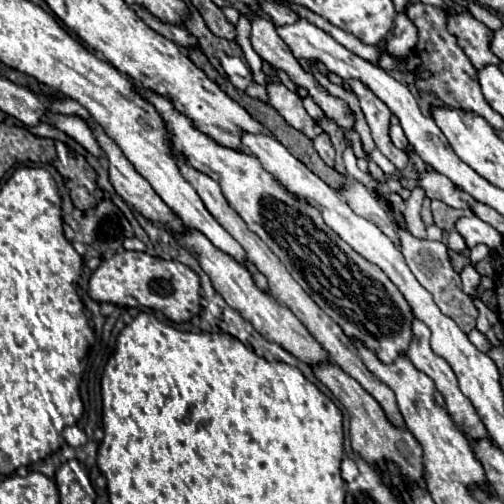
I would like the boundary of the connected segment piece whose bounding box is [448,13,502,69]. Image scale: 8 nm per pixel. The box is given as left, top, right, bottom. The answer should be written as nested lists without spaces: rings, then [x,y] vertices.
[[[458,13],[456,17],[448,17],[448,31],[458,39],[458,45],[464,49],[476,69],[484,69],[484,65],[502,63],[490,51],[492,29],[474,19],[470,13]]]

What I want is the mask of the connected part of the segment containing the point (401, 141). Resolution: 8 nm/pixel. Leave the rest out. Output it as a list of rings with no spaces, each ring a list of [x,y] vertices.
[[[390,125],[390,139],[398,149],[406,149],[408,147],[408,139],[404,137],[404,131],[400,129],[400,125]]]

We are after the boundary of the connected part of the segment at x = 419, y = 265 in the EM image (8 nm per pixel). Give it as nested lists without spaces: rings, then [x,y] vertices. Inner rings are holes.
[[[398,229],[398,237],[400,237],[400,249],[402,249],[404,257],[406,257],[406,263],[412,269],[412,273],[416,275],[416,279],[420,281],[420,285],[432,293],[436,305],[440,307],[440,311],[444,315],[454,319],[456,325],[464,333],[470,333],[474,329],[474,325],[476,325],[478,311],[476,311],[472,299],[462,291],[460,275],[452,269],[448,249],[444,247],[444,243],[442,241],[420,241],[420,239],[412,237],[408,229]]]

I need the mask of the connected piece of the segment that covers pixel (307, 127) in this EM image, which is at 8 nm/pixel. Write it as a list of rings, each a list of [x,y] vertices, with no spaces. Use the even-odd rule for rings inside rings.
[[[270,83],[268,97],[270,97],[270,105],[288,121],[288,125],[302,131],[308,139],[316,139],[322,133],[322,127],[304,111],[302,99],[296,93],[292,93],[288,87],[280,83],[278,85]]]

